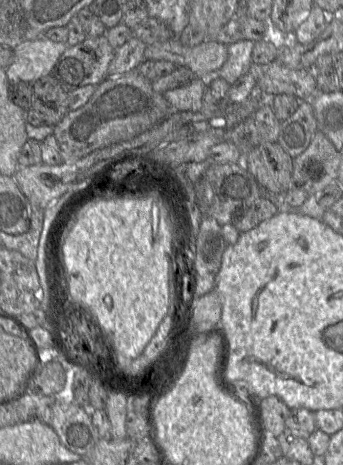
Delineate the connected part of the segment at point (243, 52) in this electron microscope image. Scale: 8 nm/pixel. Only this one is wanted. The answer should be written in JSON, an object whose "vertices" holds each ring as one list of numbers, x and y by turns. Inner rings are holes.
{"vertices":[[242,39,233,44,228,44,227,60,215,75,232,85,240,77,247,74,252,64,254,44,254,41,248,39]]}

